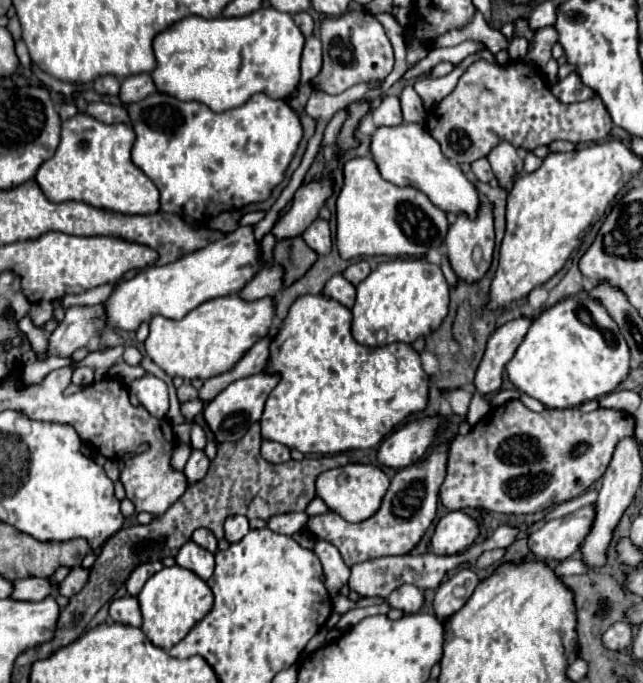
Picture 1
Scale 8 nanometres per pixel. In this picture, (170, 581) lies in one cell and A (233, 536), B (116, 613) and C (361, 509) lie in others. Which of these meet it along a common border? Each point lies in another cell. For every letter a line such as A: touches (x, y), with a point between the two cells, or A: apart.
A: apart
B: touches (140, 611)
C: apart

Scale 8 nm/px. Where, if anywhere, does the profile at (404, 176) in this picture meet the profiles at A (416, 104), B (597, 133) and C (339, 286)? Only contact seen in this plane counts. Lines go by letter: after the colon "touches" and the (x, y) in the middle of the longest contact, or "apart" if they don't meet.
A: touches (413, 122)
B: touches (440, 147)
C: apart

